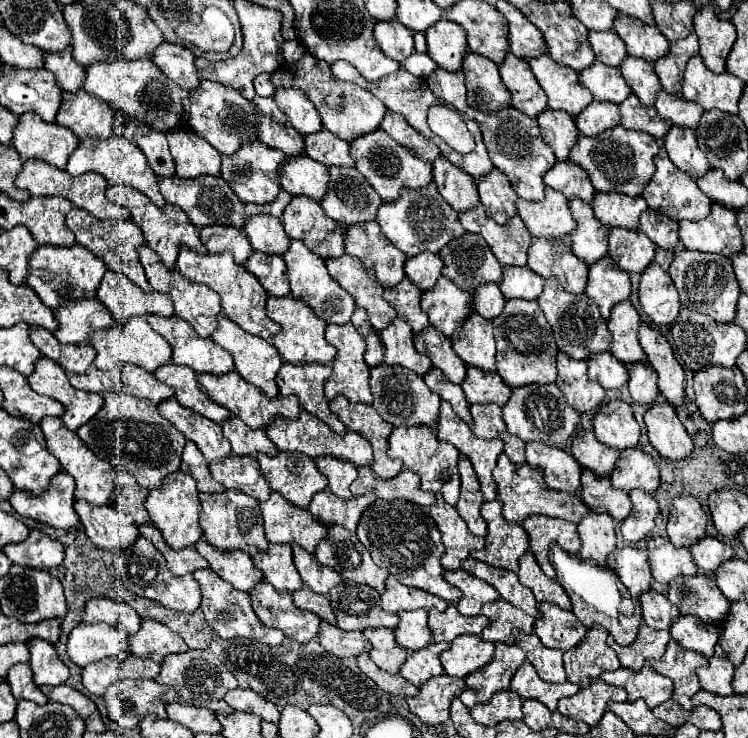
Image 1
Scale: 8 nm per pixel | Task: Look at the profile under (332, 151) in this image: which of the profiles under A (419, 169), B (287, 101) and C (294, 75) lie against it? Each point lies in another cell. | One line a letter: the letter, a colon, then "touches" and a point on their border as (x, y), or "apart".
A: touches (350, 154)
B: touches (313, 132)
C: touches (335, 134)

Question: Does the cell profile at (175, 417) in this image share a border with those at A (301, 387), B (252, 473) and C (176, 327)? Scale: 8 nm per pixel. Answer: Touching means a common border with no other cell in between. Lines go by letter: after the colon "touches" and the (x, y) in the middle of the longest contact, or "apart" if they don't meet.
A: apart
B: touches (220, 459)
C: apart

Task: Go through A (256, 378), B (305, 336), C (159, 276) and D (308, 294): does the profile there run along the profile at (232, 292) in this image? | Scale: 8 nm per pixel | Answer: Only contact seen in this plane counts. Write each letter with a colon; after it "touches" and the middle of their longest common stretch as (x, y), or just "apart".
A: touches (244, 329)
B: touches (271, 319)
C: touches (204, 284)
D: apart

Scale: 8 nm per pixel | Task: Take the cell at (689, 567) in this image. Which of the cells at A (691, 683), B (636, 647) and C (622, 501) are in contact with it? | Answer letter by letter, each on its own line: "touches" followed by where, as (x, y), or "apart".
A: apart
B: apart
C: apart

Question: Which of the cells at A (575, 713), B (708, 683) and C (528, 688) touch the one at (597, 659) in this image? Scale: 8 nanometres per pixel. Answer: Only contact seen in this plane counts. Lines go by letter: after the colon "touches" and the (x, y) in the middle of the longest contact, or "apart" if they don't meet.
A: touches (591, 682)
B: apart
C: touches (574, 683)

